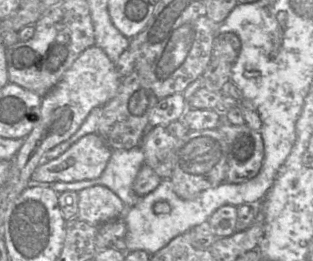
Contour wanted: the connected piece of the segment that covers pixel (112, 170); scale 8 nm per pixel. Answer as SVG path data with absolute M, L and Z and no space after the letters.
M142 146L132 149L112 150L108 164L100 177L92 180L73 182L54 182L50 186L58 194L65 191L79 192L95 185L103 185L112 190L126 205L126 209L133 207L140 197L133 190L133 182L145 163Z

